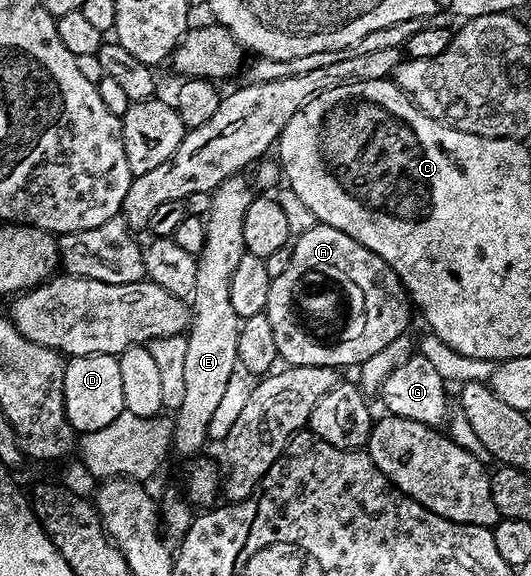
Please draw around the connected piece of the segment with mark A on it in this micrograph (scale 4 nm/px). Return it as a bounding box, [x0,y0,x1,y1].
[265,224,396,367]

